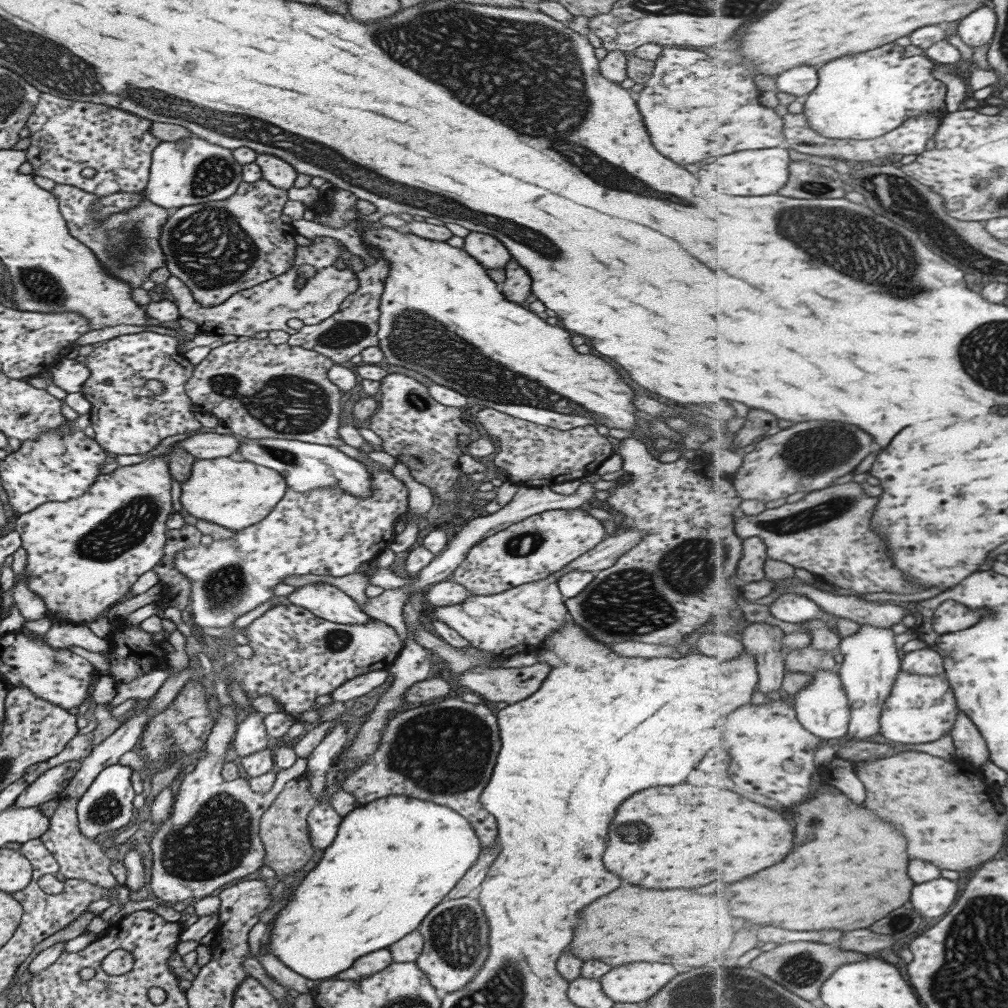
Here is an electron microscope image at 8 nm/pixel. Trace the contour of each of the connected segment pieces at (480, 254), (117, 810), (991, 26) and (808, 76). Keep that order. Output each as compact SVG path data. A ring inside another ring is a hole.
M470 231L464 240L463 249L486 268L506 268L511 259L510 251L494 235Z
M120 763L108 766L108 768L102 770L100 774L97 774L96 780L90 784L88 790L80 797L77 804L77 820L79 821L78 829L84 834L85 838L94 841L101 846L103 843L98 843L97 840L100 834L106 834L113 831L120 832L134 821L136 810L133 805L135 790L132 786L132 772L133 770L130 766L124 766Z
M988 6L961 20L956 30L966 44L973 47L984 46L984 44L989 44L994 40L999 20L996 12Z
M802 65L786 71L776 79L778 90L807 99L820 85L819 69L817 66Z

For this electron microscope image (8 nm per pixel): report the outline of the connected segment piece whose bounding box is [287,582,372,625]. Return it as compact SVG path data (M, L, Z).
M318 582L296 587L288 599L294 606L302 606L311 614L338 624L364 624L372 622L372 617L361 610L361 606L340 588Z

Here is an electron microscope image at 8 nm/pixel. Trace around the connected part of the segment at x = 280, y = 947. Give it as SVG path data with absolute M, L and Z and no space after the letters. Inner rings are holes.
M388 796L356 806L342 817L336 839L324 850L322 859L304 876L292 900L280 910L267 950L284 966L308 980L336 978L350 968L358 957L389 949L398 940L417 930L426 915L445 900L478 860L482 848L472 826L448 806L434 802Z

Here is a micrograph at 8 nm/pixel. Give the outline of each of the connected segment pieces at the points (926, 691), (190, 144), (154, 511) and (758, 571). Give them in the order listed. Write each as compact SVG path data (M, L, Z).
M902 670L882 714L881 736L884 741L902 745L936 742L944 735L952 734L960 711L956 690L948 676L924 676Z
M193 135L176 142L160 142L153 150L148 184L144 190L150 202L165 209L179 209L226 200L242 181L242 165L236 162L233 151Z
M169 451L163 453L161 456L150 458L134 464L134 466L122 466L116 468L111 474L99 474L96 481L88 487L88 491L72 498L66 502L46 502L42 505L30 510L30 512L21 514L15 520L12 520L13 530L20 533L22 545L21 547L26 550L28 559L24 572L20 576L19 581L28 584L28 590L32 590L36 596L40 596L46 604L47 612L46 617L54 620L68 620L69 622L89 624L96 616L100 616L114 604L119 598L124 597L132 588L132 585L142 576L142 574L149 574L152 572L154 566L160 562L162 555L164 555L164 545L166 545L166 531L168 517L175 512L172 506L172 497L170 490L172 488L172 480L169 470Z
M763 538L745 539L745 554L738 570L741 583L755 583L766 579L765 568L769 558L769 548Z

